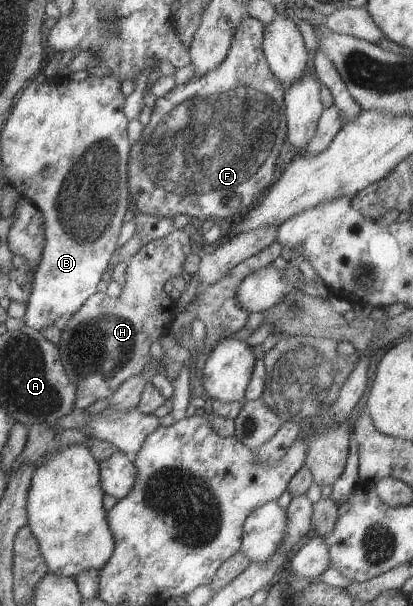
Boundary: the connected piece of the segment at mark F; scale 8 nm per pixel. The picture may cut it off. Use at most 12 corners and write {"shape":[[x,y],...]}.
{"shape":[[244,16],[216,68],[156,98],[137,213],[202,234],[273,184],[283,86]]}

